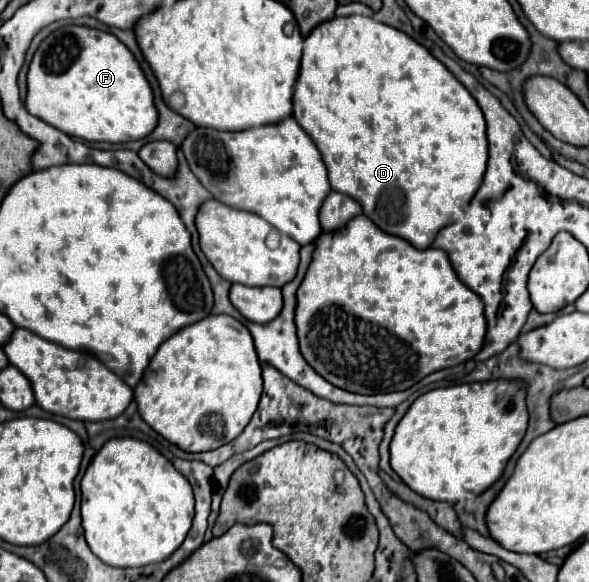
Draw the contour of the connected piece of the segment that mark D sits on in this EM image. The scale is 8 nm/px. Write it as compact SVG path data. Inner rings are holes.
M335 17L317 25L305 39L301 59L293 117L321 151L333 191L357 199L363 213L385 233L403 237L417 249L427 249L437 231L467 209L483 181L489 143L481 107L423 45L369 17Z

